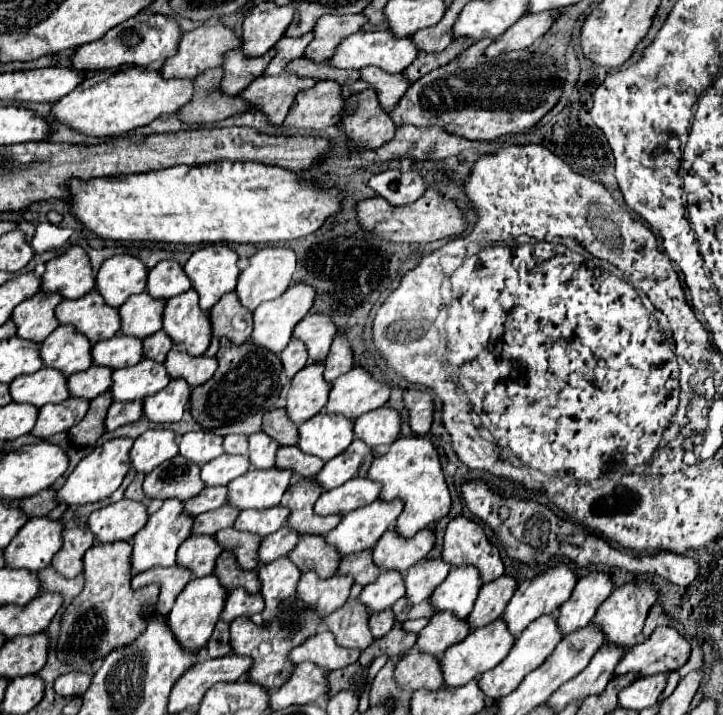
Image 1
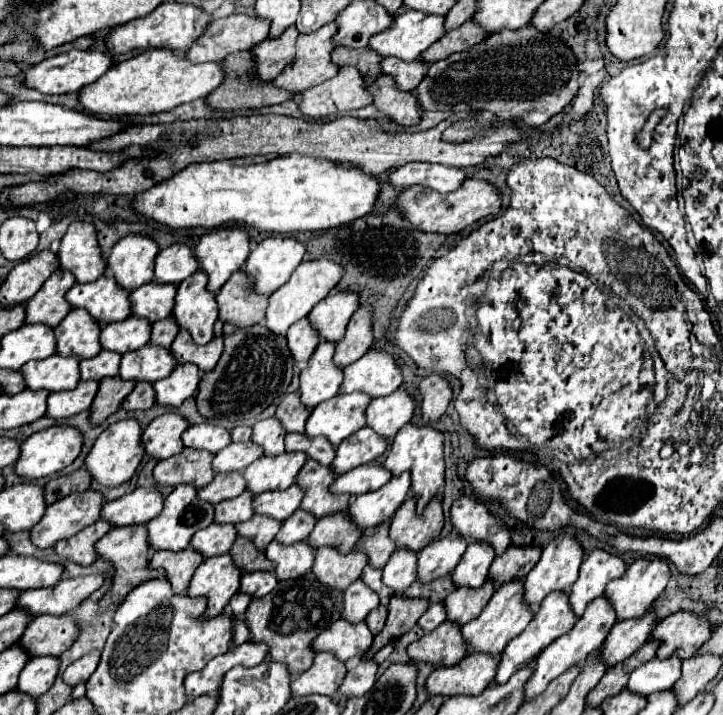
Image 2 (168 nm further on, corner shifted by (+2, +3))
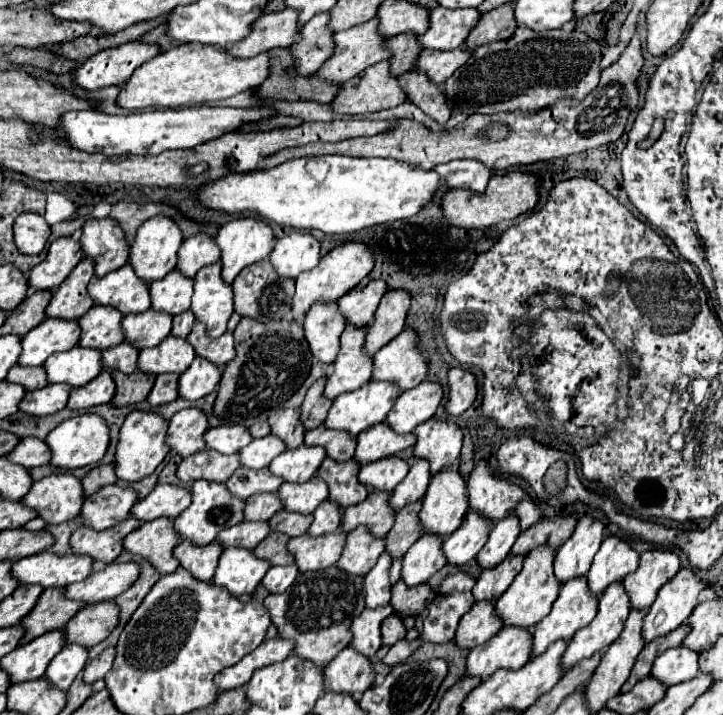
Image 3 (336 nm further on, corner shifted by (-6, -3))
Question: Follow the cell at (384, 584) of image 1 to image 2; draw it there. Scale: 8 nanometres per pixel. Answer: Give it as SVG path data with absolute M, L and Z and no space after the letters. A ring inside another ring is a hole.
M398 547L390 555L390 559L384 567L384 579L382 579L384 585L392 587L398 593L406 591L418 577L418 563L416 561L418 561L416 551L412 553L412 549L408 549L408 547Z

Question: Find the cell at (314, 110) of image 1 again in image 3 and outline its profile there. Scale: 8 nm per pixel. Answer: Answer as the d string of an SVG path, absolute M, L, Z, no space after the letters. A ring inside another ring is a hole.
M380 61L358 77L348 79L336 93L330 109L340 115L364 115L390 109L406 101L406 93L388 71L388 61Z

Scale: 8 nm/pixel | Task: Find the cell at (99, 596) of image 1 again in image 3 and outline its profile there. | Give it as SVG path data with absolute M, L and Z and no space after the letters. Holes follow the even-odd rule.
M172 519L142 523L138 529L124 537L122 545L126 551L144 557L162 575L174 573L178 569L178 561L172 555L172 549L178 545L178 535L174 531Z

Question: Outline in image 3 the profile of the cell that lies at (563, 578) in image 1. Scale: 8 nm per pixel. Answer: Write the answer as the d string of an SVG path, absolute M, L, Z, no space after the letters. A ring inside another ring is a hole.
M590 517L578 521L572 537L556 551L554 575L560 583L574 577L584 577L592 565L592 559L602 543L604 525Z

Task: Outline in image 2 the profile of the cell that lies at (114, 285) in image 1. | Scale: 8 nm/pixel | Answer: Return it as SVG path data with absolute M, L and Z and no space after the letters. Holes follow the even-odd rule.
M130 233L120 239L108 257L108 275L114 275L118 285L132 291L154 277L154 259L158 243L146 233Z

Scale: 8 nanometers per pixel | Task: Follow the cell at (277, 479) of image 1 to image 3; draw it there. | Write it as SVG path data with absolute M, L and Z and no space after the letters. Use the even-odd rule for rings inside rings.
M300 445L298 449L292 449L292 451L286 449L284 453L280 453L270 463L268 469L272 471L272 475L278 475L288 483L306 483L308 479L314 477L324 457L326 457L326 451L322 447Z

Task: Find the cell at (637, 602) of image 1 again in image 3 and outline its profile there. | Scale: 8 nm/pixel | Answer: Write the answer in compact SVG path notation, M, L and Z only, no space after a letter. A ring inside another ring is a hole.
M646 551L640 555L640 567L628 575L622 585L630 597L630 609L648 611L656 593L680 571L678 555L670 551Z

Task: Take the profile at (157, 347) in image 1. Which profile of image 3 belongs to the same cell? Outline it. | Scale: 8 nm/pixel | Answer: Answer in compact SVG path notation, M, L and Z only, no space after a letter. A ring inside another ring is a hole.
M190 311L180 313L180 315L174 317L174 325L172 325L172 333L170 335L184 339L192 331L192 325L194 325L194 315Z

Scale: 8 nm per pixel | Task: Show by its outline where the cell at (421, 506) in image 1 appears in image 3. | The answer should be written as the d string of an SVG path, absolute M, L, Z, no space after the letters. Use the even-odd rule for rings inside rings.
M428 419L414 429L416 459L426 459L430 463L430 475L440 473L444 467L458 463L462 447L462 431L454 423Z

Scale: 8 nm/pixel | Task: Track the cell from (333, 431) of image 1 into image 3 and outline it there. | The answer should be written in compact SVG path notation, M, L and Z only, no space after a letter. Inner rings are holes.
M370 381L352 393L340 395L324 421L328 429L348 431L352 437L386 419L400 389L386 381Z

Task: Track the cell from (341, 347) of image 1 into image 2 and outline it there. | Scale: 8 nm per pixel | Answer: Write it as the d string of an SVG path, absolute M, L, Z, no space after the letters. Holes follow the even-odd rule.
M360 307L348 323L346 337L336 345L334 363L340 367L348 367L350 363L358 361L372 347L372 343L372 311L368 307Z

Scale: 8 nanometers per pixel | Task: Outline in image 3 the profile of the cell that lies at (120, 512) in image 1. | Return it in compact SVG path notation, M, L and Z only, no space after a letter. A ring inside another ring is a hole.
M156 485L154 491L134 503L130 515L142 523L154 521L158 517L176 519L190 505L190 491L178 485Z

